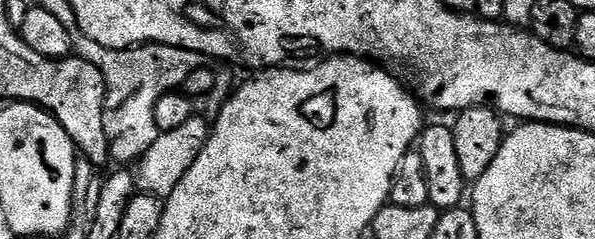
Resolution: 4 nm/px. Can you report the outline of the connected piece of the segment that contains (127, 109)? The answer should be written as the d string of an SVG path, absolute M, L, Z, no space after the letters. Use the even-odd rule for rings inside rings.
M83 34L77 35L74 40L74 48L79 55L100 72L104 79L104 113L102 123L106 126L106 142L108 143L108 155L117 165L135 165L154 146L161 132L154 122L154 110L158 102L167 92L175 92L185 82L191 72L196 72L205 67L206 58L194 50L186 50L178 46L166 46L165 44L137 44L134 48L103 48L98 46L90 38Z

